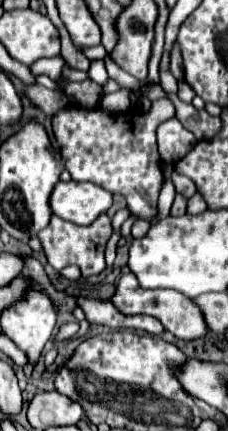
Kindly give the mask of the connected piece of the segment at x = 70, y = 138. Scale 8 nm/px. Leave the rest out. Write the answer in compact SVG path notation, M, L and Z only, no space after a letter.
M155 100L149 108L149 112L141 112L139 108L127 110L127 112L109 112L103 110L103 106L97 108L81 108L75 104L69 104L61 108L53 116L53 134L59 144L59 152L65 158L67 170L75 182L95 182L103 186L105 190L113 190L115 194L123 194L127 200L127 206L131 208L133 214L139 218L153 222L157 214L157 196L161 192L161 186L165 182L163 176L163 160L157 152L157 136L155 130L161 122L169 120L175 116L175 106L171 100Z

